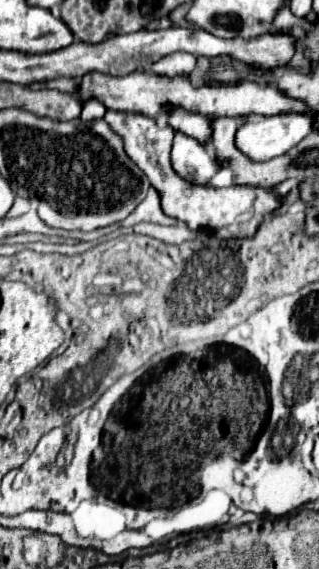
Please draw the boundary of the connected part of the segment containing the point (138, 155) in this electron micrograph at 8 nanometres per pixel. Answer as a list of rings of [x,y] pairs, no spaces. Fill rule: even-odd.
[[[107,110],[105,122],[117,132],[125,142],[127,156],[147,174],[151,186],[161,196],[163,212],[171,218],[177,218],[185,222],[193,230],[209,230],[217,238],[237,238],[237,236],[253,236],[261,220],[265,218],[265,210],[273,208],[265,204],[271,200],[275,202],[275,196],[267,192],[265,188],[251,188],[251,186],[229,186],[227,188],[213,188],[193,184],[185,178],[181,178],[169,160],[169,132],[173,132],[171,126],[159,128],[155,120],[141,116],[141,114],[129,114],[129,112],[117,112]],[[267,198],[267,200],[265,200]]]

